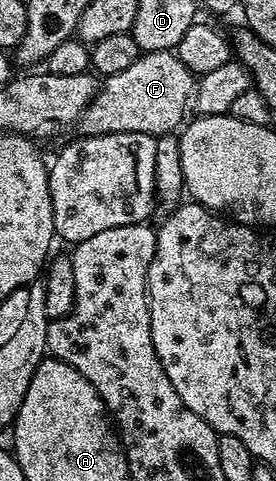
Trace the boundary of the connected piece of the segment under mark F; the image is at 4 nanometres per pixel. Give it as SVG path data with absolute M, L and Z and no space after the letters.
M173 51L139 55L138 60L128 66L128 70L105 77L103 84L106 85L103 88L101 85L94 101L81 117L82 136L143 132L157 138L173 133L187 119L186 107L189 104L191 107L196 96L195 73Z

